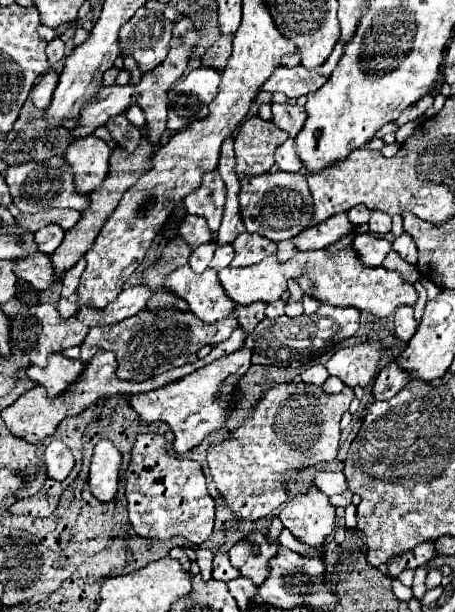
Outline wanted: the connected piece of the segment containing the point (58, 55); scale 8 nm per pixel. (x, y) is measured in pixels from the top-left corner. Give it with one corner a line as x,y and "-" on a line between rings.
61,38
51,40
51,42
47,44
47,58
49,58
49,62
55,64
55,62
59,62
63,56
65,56
65,44
63,44
63,40
61,40

